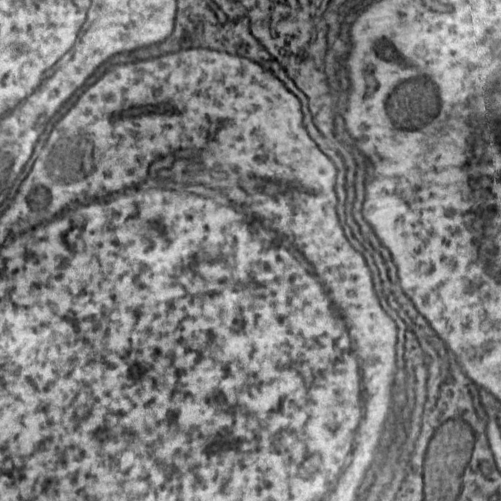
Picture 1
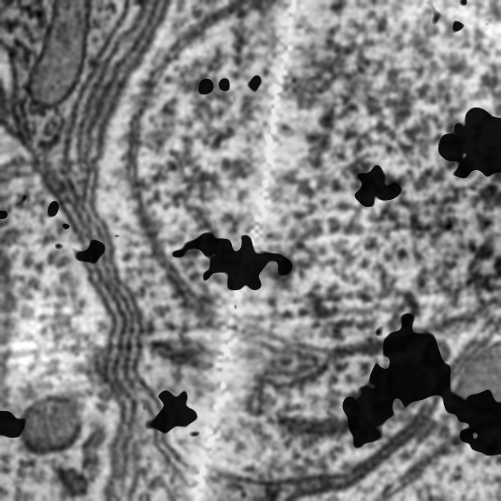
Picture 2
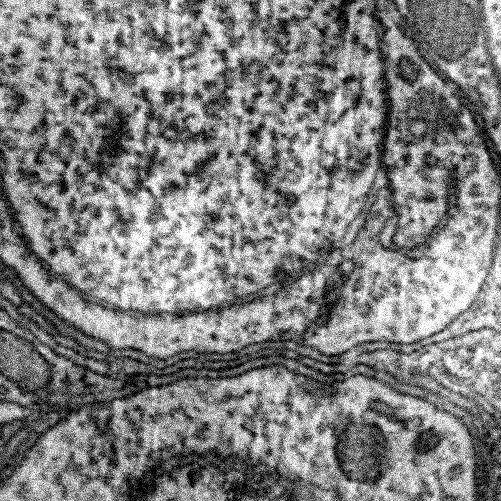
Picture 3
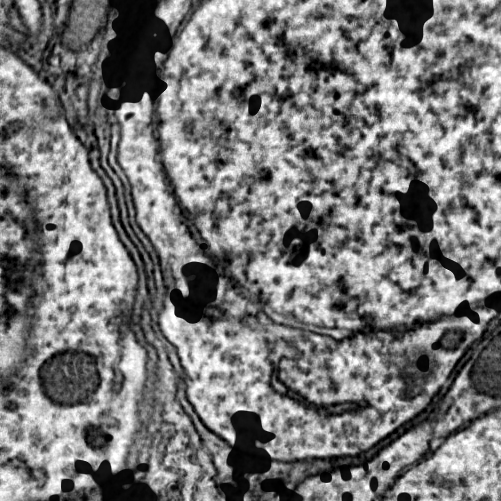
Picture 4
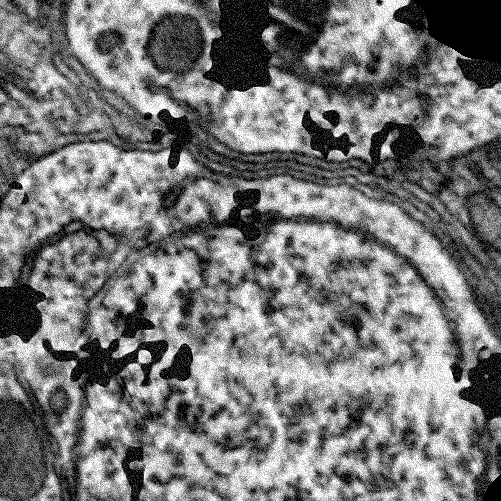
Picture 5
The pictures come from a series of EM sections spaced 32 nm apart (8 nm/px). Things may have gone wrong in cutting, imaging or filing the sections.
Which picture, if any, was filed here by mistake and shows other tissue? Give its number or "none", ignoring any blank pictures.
none

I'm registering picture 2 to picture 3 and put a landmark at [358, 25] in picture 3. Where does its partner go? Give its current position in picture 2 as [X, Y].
[467, 297]

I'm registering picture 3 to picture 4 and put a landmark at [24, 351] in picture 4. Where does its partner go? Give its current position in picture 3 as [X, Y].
[329, 491]

